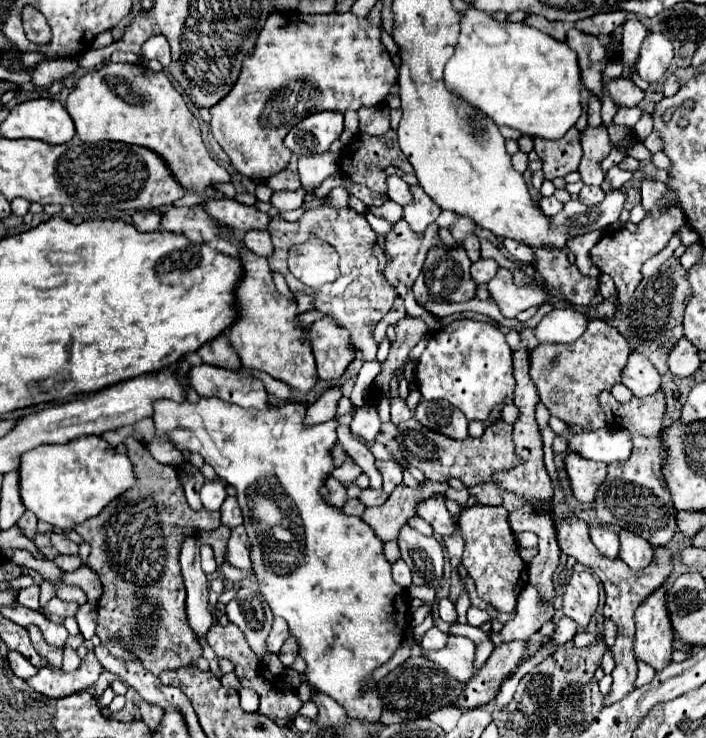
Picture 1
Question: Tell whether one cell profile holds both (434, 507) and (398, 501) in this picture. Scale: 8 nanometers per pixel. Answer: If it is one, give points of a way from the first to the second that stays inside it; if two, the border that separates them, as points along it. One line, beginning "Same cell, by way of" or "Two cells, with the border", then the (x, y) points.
Two cells, with the border (417, 516), (417, 504), (419, 504), (420, 501), (433, 497), (435, 496), (435, 494), (445, 494)

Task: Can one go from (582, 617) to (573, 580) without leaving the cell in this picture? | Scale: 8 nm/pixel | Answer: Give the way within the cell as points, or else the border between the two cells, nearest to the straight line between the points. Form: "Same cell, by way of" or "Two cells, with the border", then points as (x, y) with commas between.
Same cell, by way of (587, 604)

